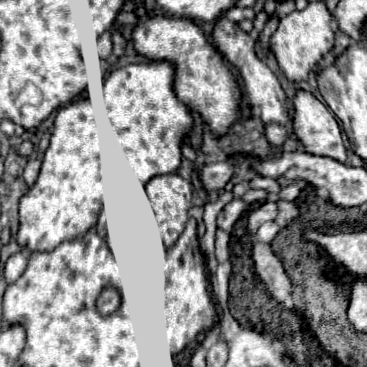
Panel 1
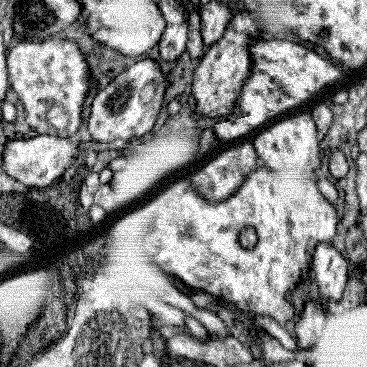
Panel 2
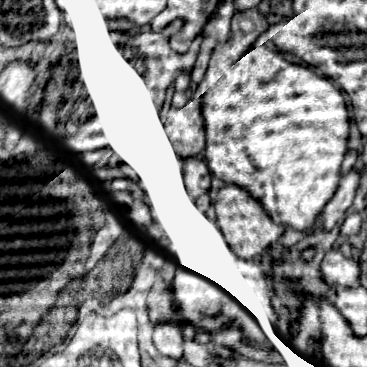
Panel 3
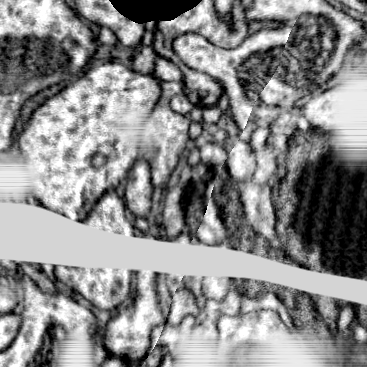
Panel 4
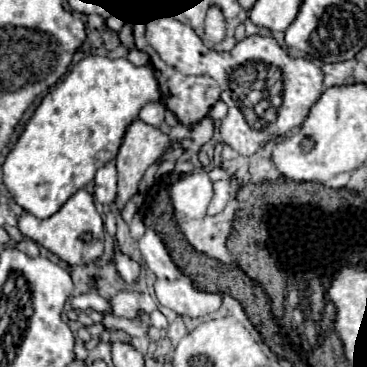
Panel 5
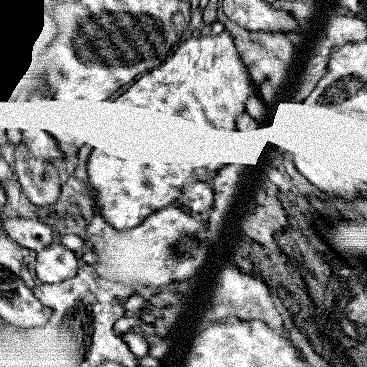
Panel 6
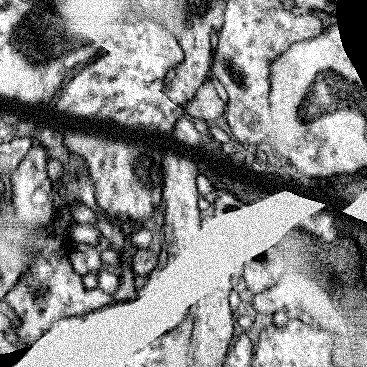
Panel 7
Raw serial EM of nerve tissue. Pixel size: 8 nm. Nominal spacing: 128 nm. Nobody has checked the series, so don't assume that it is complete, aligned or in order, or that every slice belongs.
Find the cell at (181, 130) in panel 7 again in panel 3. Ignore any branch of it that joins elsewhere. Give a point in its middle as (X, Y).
(214, 28)

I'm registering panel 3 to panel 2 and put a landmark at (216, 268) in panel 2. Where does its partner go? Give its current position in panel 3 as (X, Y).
(222, 310)

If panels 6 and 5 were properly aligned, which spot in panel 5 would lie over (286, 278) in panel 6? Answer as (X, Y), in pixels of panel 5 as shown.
(251, 278)

